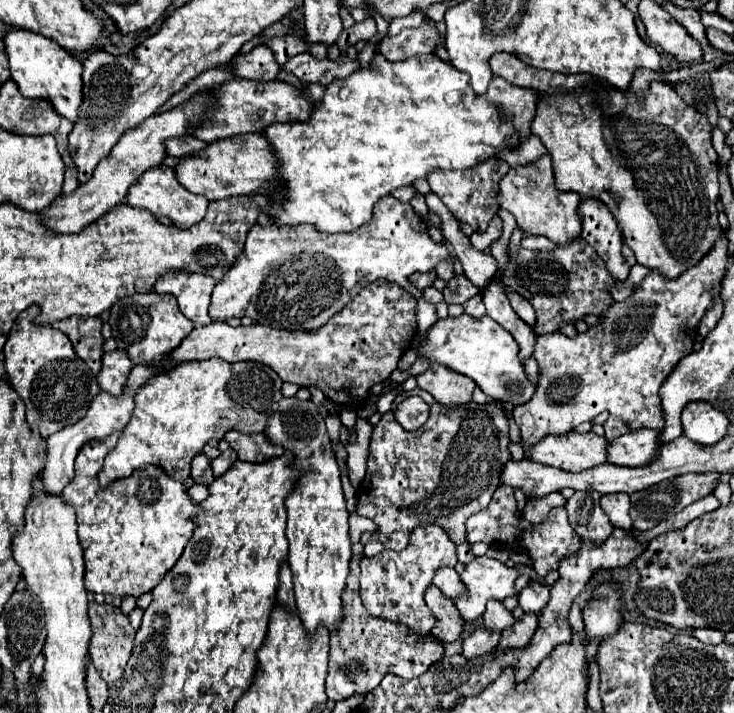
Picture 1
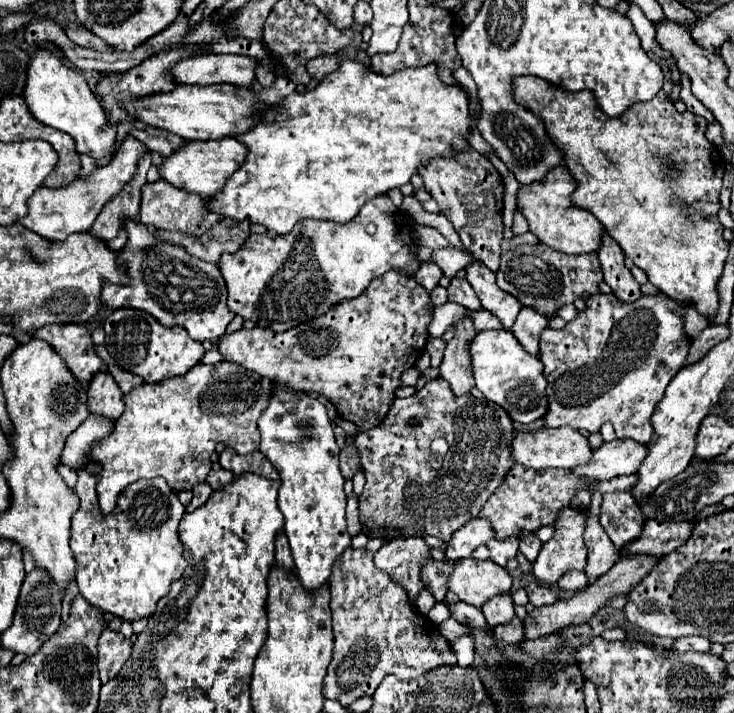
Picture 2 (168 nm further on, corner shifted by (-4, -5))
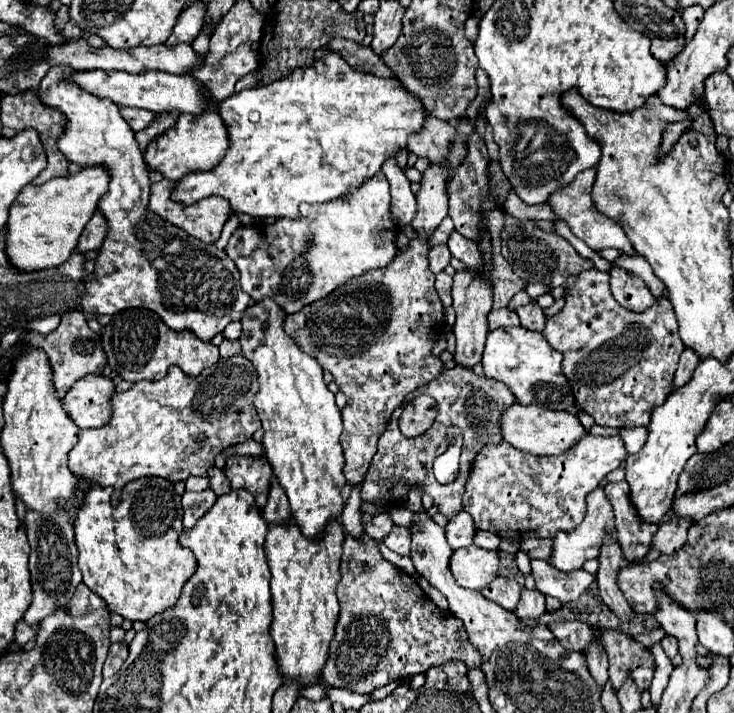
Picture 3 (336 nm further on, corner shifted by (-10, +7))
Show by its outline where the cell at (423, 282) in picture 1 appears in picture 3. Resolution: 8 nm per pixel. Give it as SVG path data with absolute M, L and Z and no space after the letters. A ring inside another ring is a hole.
M435 246L429 250L429 268L433 274L439 274L445 270L445 266L449 266L451 260L451 252L447 246Z

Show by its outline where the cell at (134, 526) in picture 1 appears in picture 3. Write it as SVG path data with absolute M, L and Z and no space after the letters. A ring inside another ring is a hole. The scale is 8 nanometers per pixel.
M149 476L131 482L123 488L119 510L109 502L109 488L89 486L75 520L83 582L107 602L111 612L131 622L147 622L153 614L175 606L183 584L197 568L193 552L179 544L181 532L181 496L169 480Z

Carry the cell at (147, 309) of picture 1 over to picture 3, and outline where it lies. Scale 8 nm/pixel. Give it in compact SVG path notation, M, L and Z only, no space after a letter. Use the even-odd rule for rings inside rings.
M131 308L111 316L111 322L101 332L101 340L109 366L129 382L161 380L171 364L179 366L187 376L199 376L203 368L213 366L219 358L219 348L213 342L197 340L197 336L187 330L175 332L167 328L159 316L143 308Z

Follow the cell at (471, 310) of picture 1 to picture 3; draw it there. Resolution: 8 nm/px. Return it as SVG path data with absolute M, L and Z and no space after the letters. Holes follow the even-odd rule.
M501 308L501 310L491 310L489 312L489 328L503 328L503 326L519 326L519 318L513 310L509 308Z

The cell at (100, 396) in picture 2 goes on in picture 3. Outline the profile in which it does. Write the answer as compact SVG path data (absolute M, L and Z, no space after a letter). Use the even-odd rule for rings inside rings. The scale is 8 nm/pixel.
M85 376L63 398L67 414L79 428L99 428L111 420L111 400L115 384L111 378Z

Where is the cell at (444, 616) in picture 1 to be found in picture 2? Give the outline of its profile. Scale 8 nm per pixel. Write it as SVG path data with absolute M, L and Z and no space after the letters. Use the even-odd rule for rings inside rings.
M423 588L419 594L417 594L417 600L415 600L415 604L419 604L419 612L429 612L431 610L431 606L433 606L433 596L429 596L429 590L427 588Z

